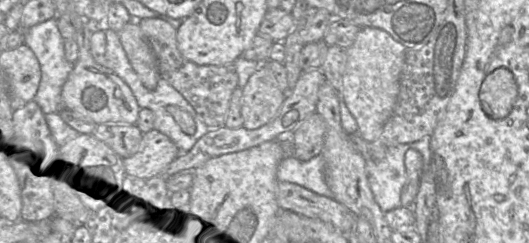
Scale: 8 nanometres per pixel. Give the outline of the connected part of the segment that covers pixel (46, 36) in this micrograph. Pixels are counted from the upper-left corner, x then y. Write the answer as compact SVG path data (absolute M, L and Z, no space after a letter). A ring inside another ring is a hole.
M50 19L28 28L24 35L24 45L34 52L40 64L41 80L33 101L39 105L44 114L60 113L64 108L61 96L62 87L74 67L74 64L70 63L65 56L64 40L57 27L56 19Z

